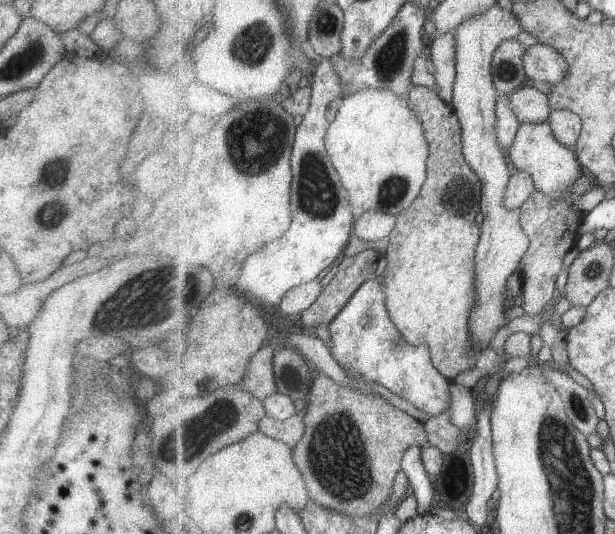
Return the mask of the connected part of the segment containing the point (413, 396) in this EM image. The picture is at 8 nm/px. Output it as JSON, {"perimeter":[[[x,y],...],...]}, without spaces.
{"perimeter":[[[381,277],[361,285],[340,315],[328,323],[330,353],[349,373],[356,373],[364,381],[382,385],[428,417],[450,409],[451,381],[434,365],[428,344],[410,345],[390,319],[386,307],[386,291]]]}

